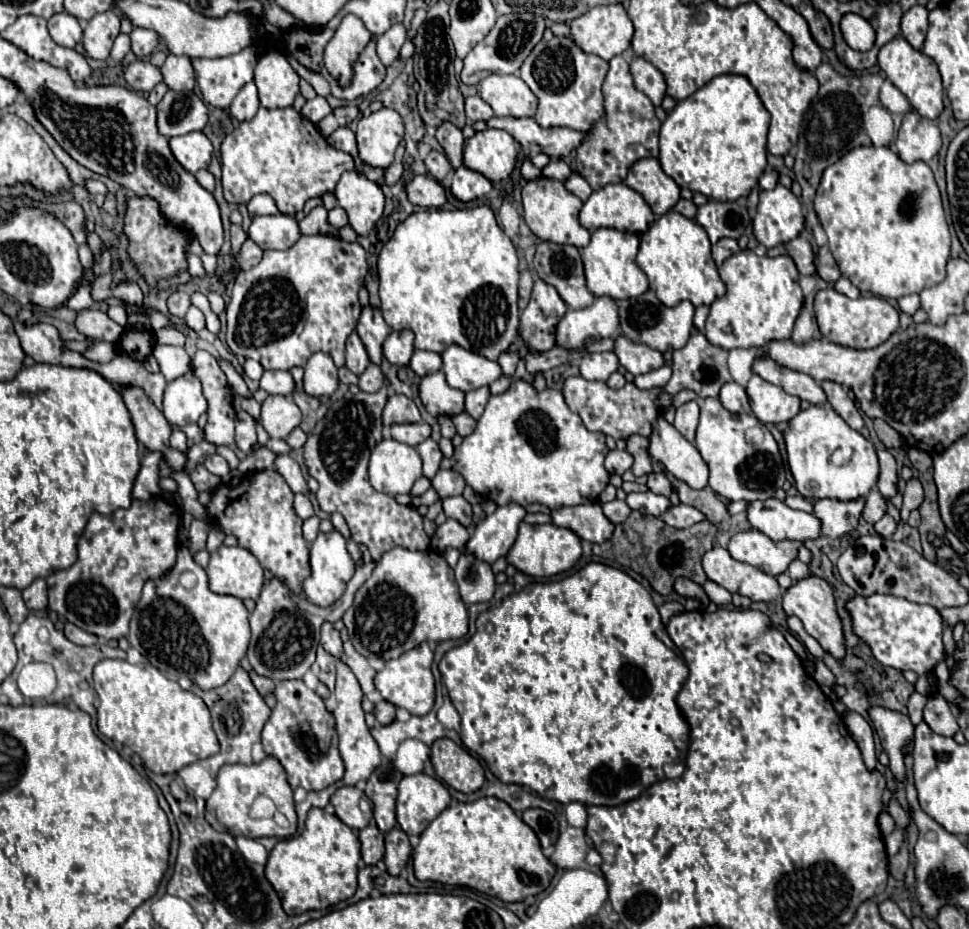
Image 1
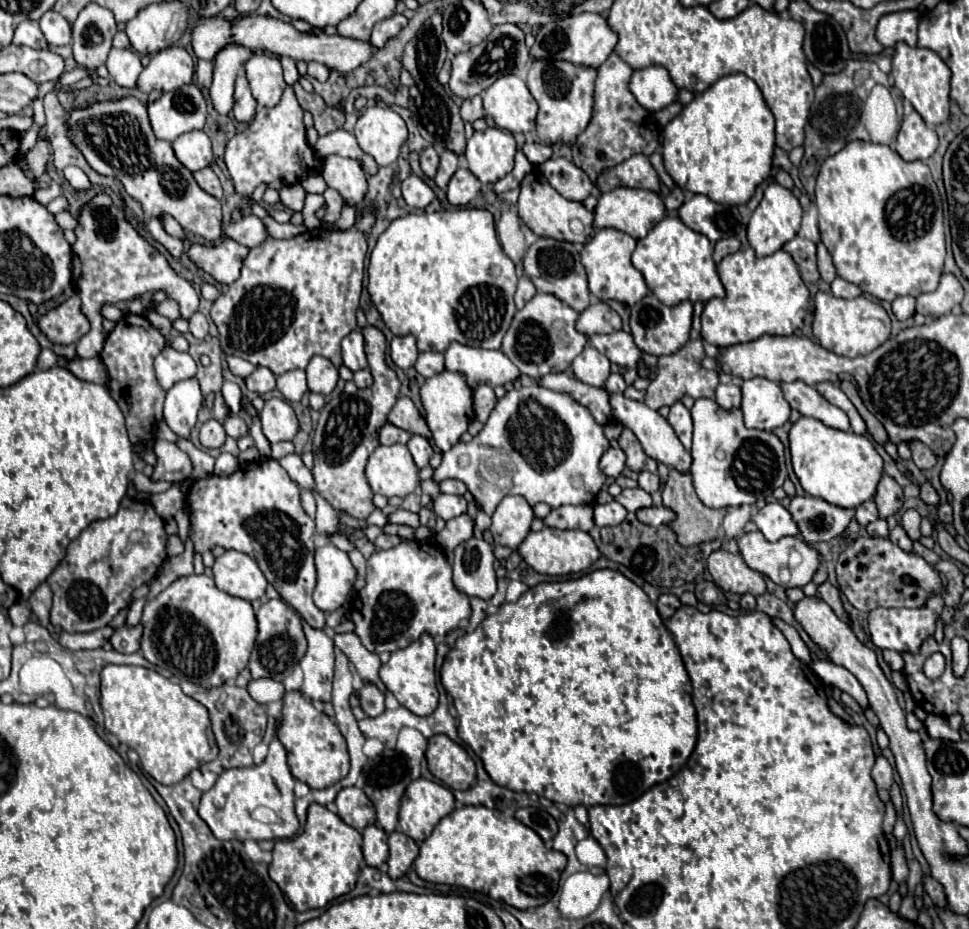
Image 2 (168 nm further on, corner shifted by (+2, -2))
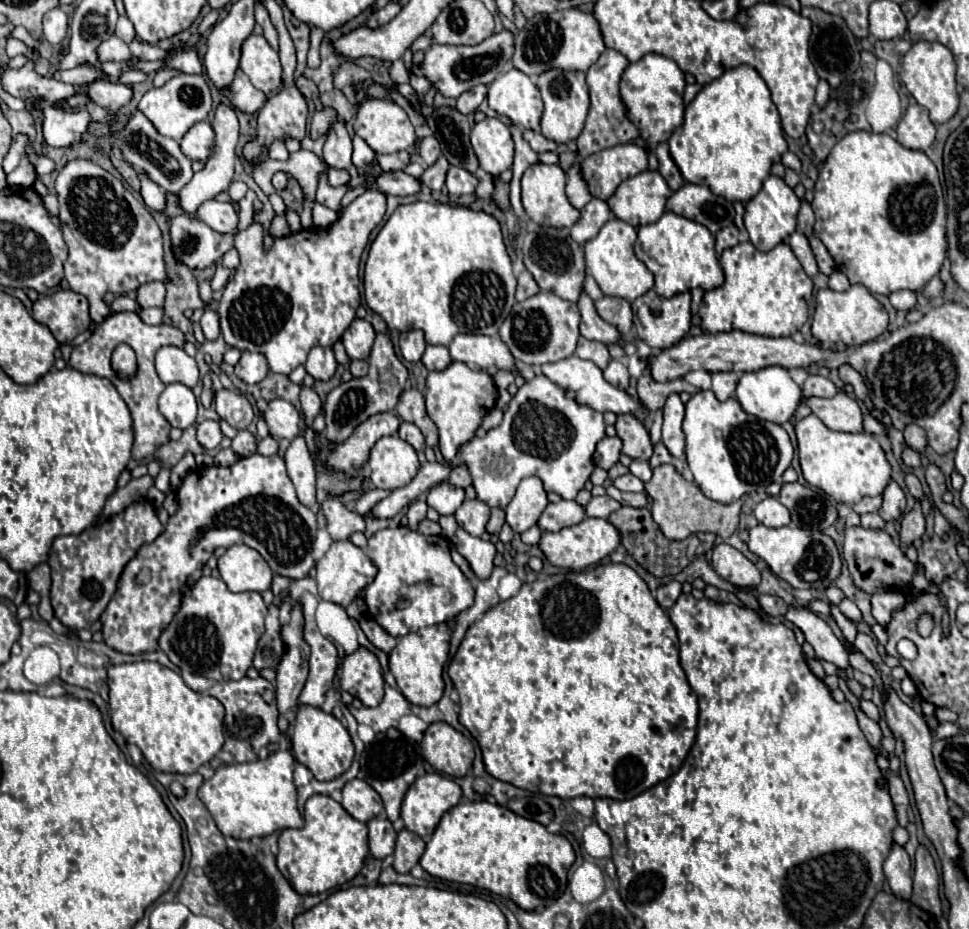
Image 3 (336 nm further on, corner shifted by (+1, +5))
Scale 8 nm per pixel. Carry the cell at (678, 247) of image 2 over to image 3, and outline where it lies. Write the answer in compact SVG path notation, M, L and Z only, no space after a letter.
M665 212L657 222L639 228L635 254L655 276L653 290L663 298L689 292L693 288L713 290L723 284L723 270L715 254L715 236L703 224L673 212Z

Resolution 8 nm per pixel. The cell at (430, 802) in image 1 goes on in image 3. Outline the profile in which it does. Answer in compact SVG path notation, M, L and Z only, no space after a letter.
M443 774L417 776L401 804L401 818L405 828L419 834L427 842L441 816L449 808L457 806L459 800L461 788L451 778Z

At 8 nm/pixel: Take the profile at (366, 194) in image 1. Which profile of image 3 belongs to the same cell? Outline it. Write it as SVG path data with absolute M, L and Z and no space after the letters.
M337 120L327 134L327 142L323 146L323 162L329 168L337 168L337 170L351 170L353 162L351 162L351 138L345 130L345 124L341 120Z

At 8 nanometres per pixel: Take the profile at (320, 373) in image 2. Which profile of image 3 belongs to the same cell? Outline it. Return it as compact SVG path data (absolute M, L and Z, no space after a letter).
M315 346L309 352L309 358L305 362L305 370L315 378L315 380L331 380L337 368L337 360L333 356L331 348L321 348Z

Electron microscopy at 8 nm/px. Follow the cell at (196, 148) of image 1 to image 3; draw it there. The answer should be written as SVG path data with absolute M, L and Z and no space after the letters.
M203 120L201 124L193 124L193 128L189 128L189 132L179 142L179 146L189 160L205 162L213 150L213 128L211 128L211 124L207 120Z

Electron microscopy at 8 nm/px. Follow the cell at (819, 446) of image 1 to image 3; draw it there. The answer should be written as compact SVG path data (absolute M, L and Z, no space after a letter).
M815 414L799 420L795 424L795 434L803 478L811 486L829 494L835 502L857 504L857 500L865 496L879 496L885 490L891 478L891 466L873 434L829 430Z

